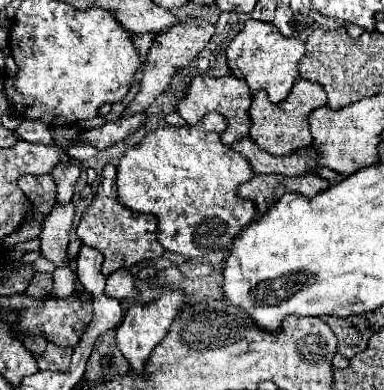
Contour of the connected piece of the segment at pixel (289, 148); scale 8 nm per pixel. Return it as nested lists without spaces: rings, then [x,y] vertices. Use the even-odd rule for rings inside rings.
[[[298,78],[292,92],[278,104],[268,100],[268,94],[264,94],[264,90],[254,94],[252,106],[250,106],[250,120],[252,120],[252,128],[250,128],[250,136],[252,140],[266,152],[270,154],[290,154],[298,148],[306,148],[312,144],[312,134],[308,130],[308,114],[316,108],[316,106],[324,106],[327,104],[327,95],[324,88],[320,88],[320,84],[308,82],[306,78]]]

